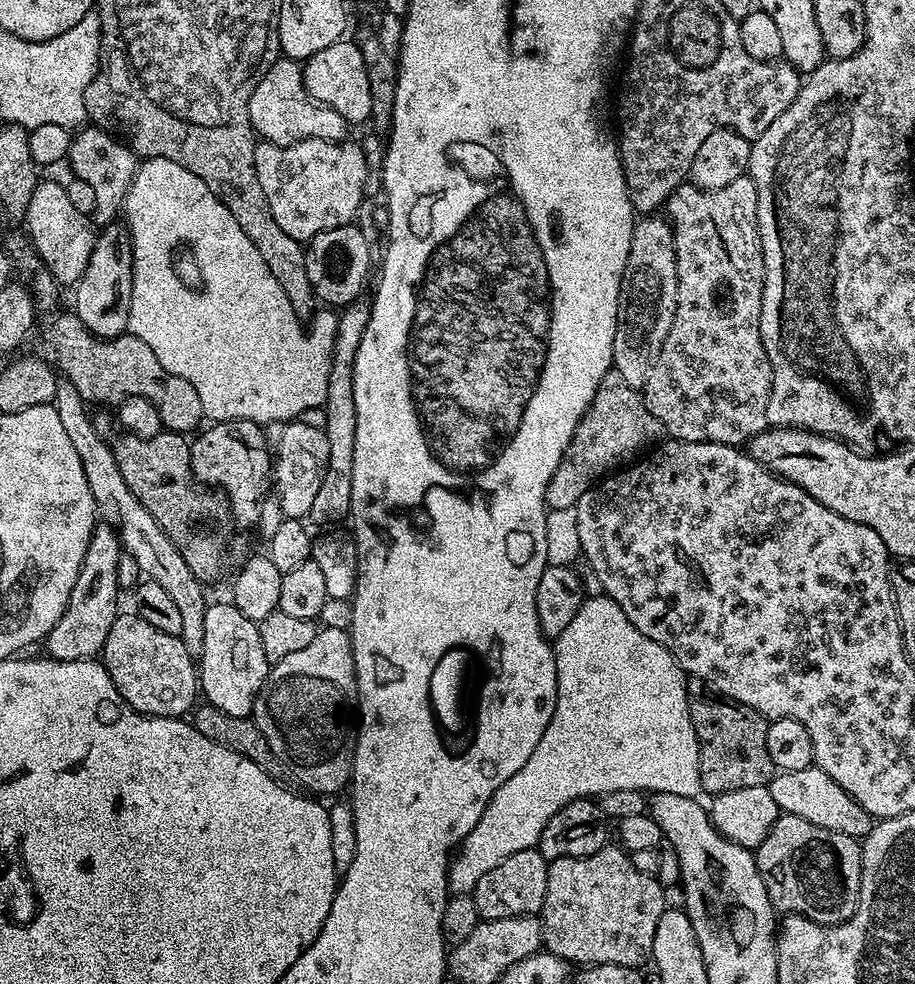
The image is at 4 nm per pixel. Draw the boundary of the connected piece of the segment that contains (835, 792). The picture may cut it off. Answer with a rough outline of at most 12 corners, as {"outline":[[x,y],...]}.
{"outline":[[818,767],[777,771],[781,813],[863,838],[874,817]]}

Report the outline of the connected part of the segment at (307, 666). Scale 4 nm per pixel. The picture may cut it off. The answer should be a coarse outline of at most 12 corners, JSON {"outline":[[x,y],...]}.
{"outline":[[351,635],[271,665],[251,714],[309,788],[345,791],[358,727]]}

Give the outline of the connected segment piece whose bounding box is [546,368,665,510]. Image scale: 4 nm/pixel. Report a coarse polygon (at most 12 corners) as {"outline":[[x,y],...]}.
{"outline":[[615,369],[599,383],[548,483],[575,507],[664,427]]}

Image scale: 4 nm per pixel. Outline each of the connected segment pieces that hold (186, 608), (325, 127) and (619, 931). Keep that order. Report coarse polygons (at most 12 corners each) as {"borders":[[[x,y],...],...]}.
{"borders":[[[70,381],[58,410],[120,547],[182,617],[180,641],[202,654],[208,604],[178,546],[126,486],[109,441]],[[301,61],[273,62],[250,94],[261,141],[340,142],[348,121],[308,93]],[[623,847],[551,861],[543,947],[649,963],[665,904]]]}

